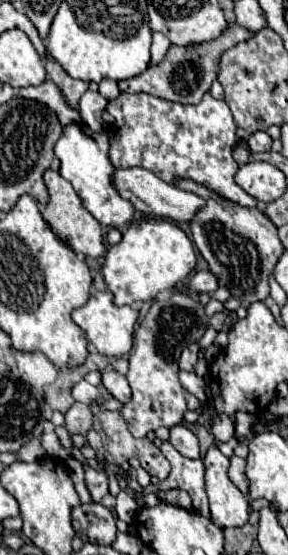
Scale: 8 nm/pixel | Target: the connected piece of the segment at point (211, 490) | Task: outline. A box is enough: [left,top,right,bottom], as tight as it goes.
[203,446,249,528]

